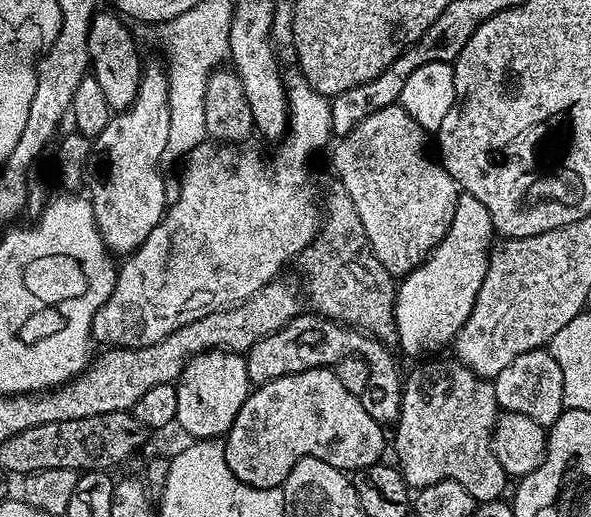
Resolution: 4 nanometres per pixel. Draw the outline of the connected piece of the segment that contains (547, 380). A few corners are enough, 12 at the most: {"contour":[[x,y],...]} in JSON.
{"contour":[[551,350],[527,351],[496,375],[496,402],[542,428],[566,410]]}

